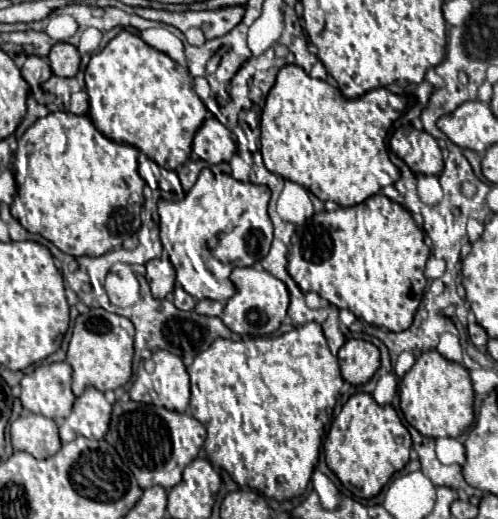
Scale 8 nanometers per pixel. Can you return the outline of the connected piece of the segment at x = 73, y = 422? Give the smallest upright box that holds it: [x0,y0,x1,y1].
[59,388,111,442]

